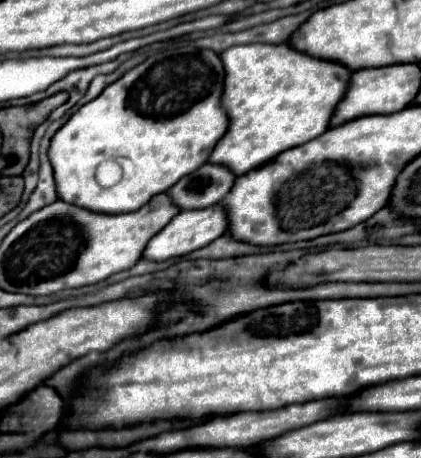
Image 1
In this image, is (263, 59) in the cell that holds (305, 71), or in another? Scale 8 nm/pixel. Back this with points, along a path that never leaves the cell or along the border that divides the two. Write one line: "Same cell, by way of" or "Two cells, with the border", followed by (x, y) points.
Same cell, by way of (287, 58)

